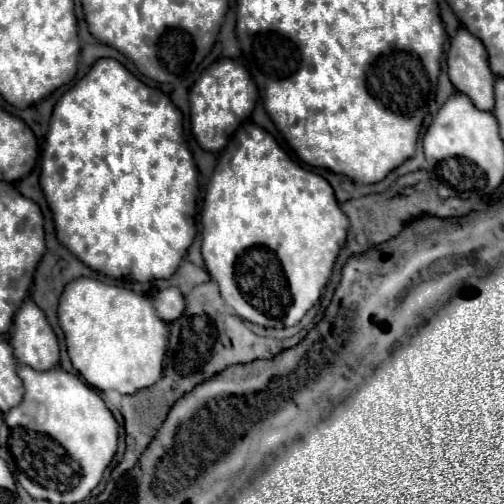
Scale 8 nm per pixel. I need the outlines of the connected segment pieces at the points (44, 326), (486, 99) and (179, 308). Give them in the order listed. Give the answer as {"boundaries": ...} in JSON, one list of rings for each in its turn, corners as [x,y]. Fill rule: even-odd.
{"boundaries":[[[[28,298],[24,300],[24,304],[20,306],[20,310],[16,312],[16,318],[14,318],[14,334],[12,334],[12,340],[10,340],[12,348],[14,348],[14,356],[18,360],[18,364],[24,364],[24,366],[32,366],[34,370],[52,370],[58,366],[58,360],[60,360],[60,346],[58,346],[58,338],[56,334],[52,332],[44,312]]],[[[460,28],[456,36],[450,42],[450,50],[446,54],[446,64],[448,64],[448,76],[454,88],[468,98],[472,98],[472,104],[480,110],[492,110],[494,108],[494,74],[490,72],[488,66],[488,54],[484,44],[470,34],[468,30]]],[[[170,286],[170,288],[160,290],[154,296],[154,306],[158,310],[158,316],[164,322],[172,322],[172,320],[180,318],[180,314],[184,312],[184,296],[182,296],[182,292],[178,288]]]]}

